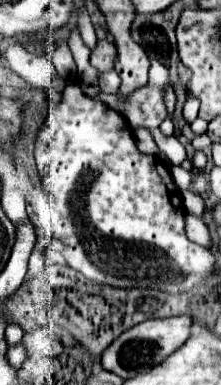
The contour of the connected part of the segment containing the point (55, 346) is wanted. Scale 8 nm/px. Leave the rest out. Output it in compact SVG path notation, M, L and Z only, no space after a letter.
M37 328L29 334L25 334L21 342L23 342L29 358L45 358L45 356L55 358L63 350L57 334L49 328Z

